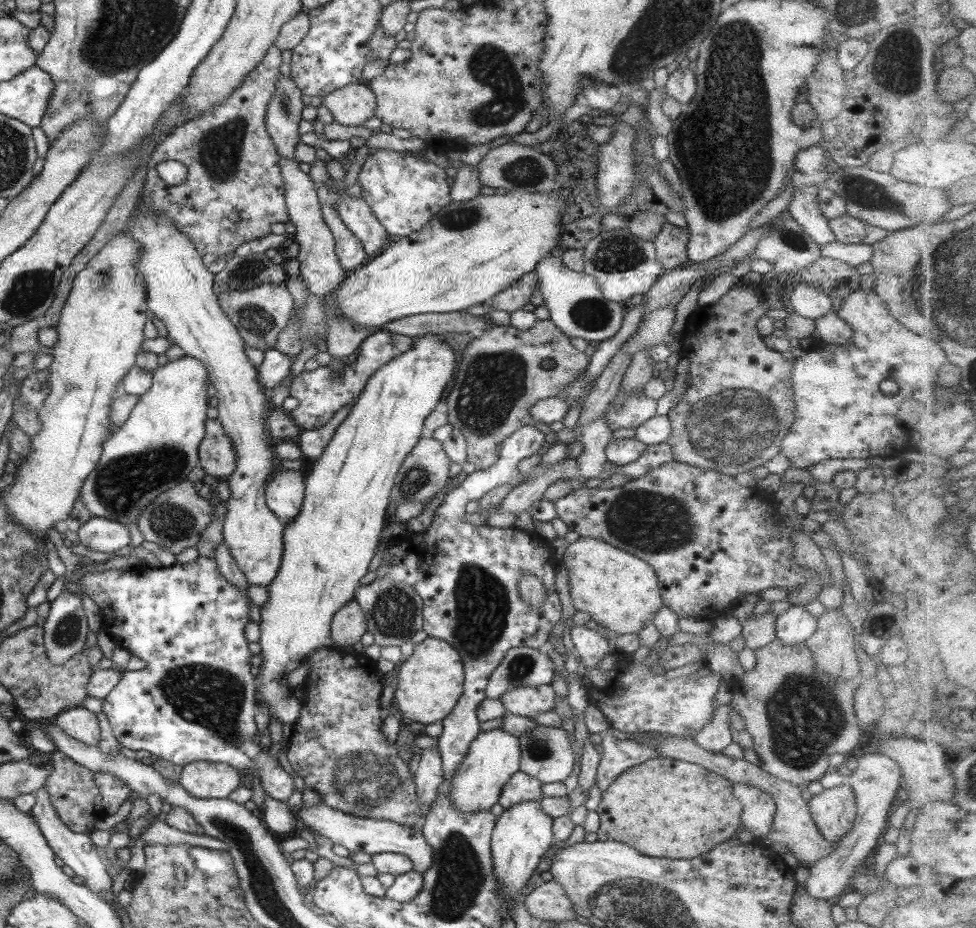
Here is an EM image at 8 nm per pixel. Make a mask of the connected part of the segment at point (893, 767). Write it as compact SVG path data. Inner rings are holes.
M864 754L858 758L858 767L848 777L847 784L856 795L857 814L850 832L833 844L833 852L819 860L806 871L805 890L816 900L836 901L851 889L856 868L864 868L864 860L882 842L882 836L893 822L888 818L892 802L901 797L903 788L902 769L892 758L884 754Z

